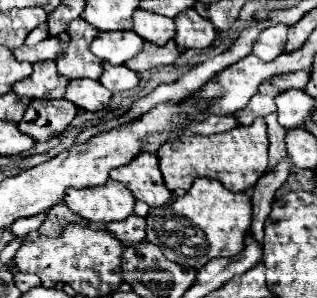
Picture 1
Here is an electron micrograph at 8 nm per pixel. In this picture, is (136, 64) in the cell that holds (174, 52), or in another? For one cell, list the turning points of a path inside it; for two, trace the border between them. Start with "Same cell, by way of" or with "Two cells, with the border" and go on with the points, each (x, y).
Same cell, by way of (155, 57)

